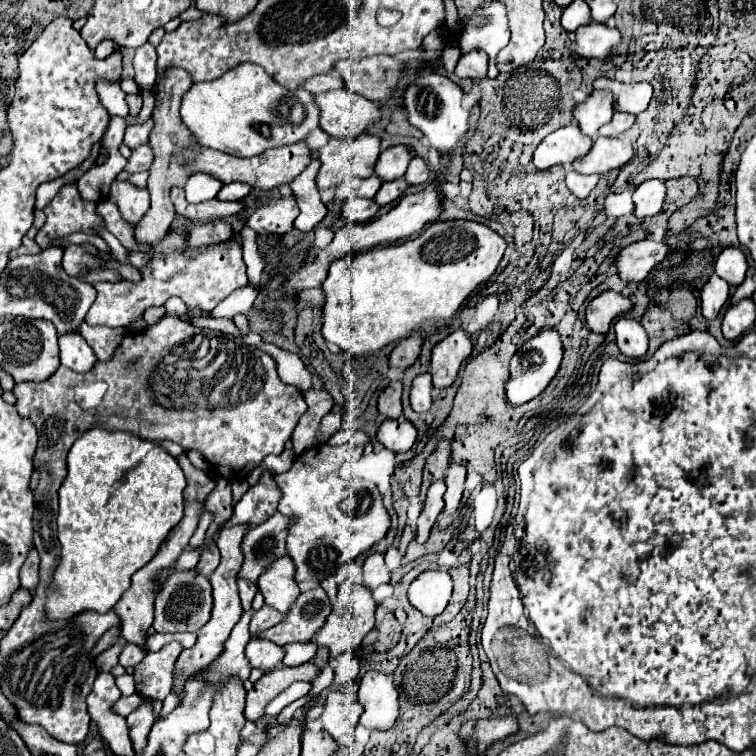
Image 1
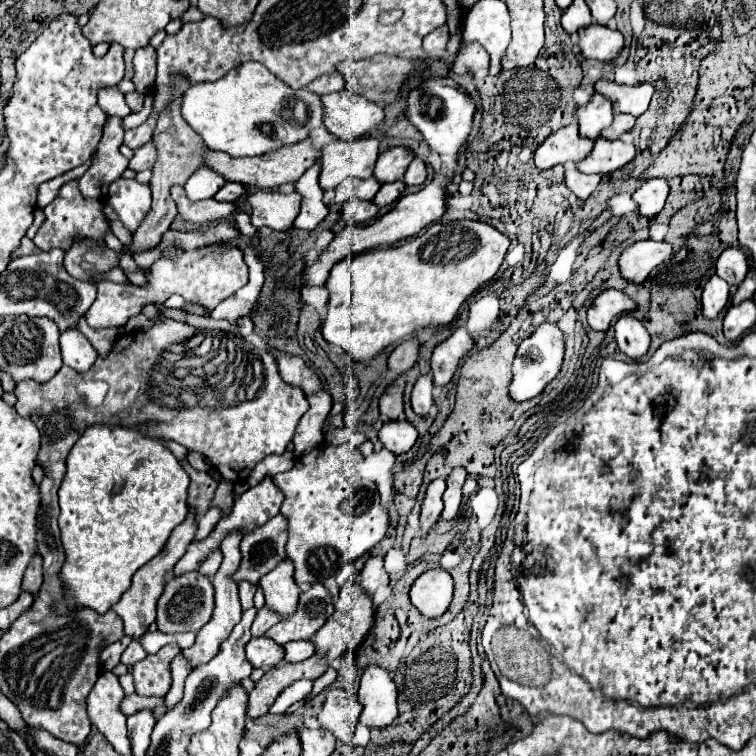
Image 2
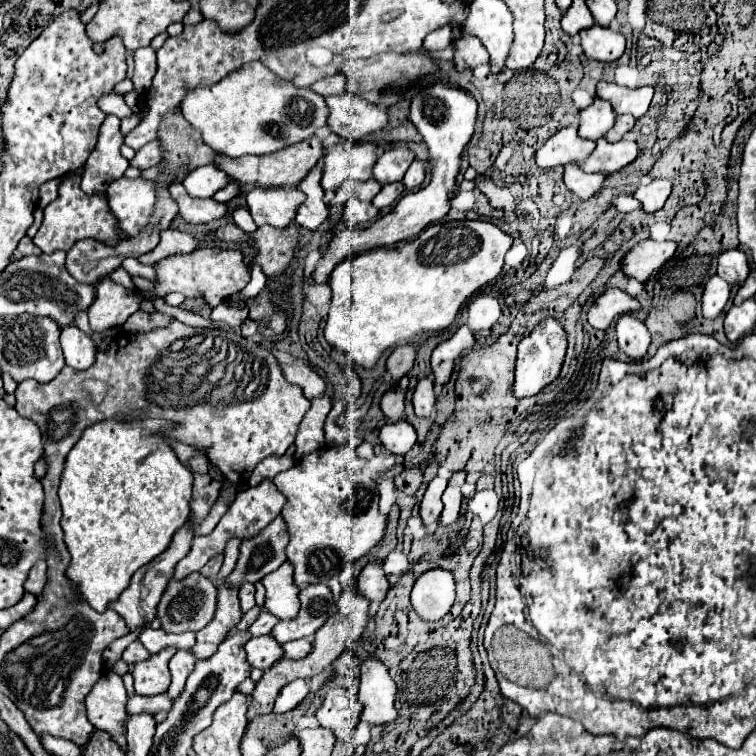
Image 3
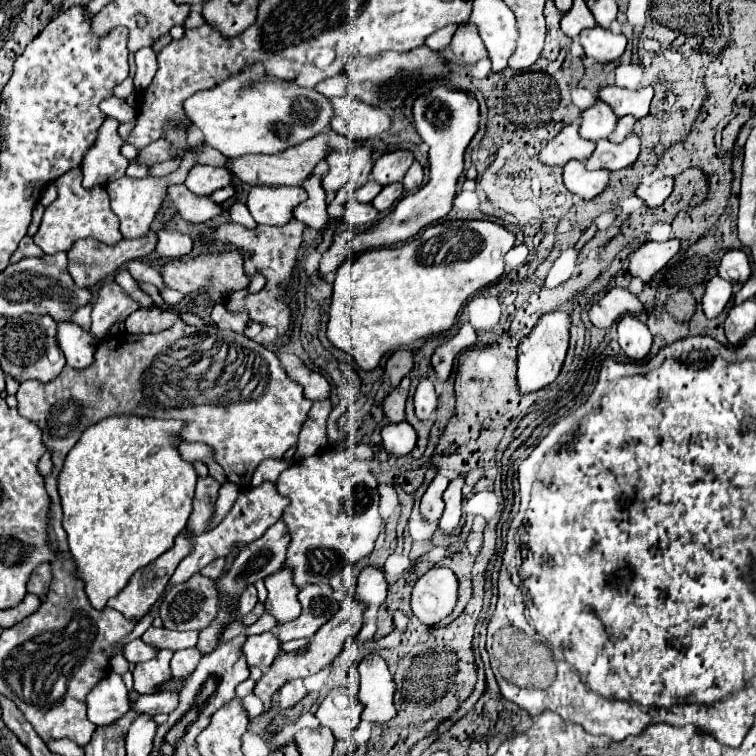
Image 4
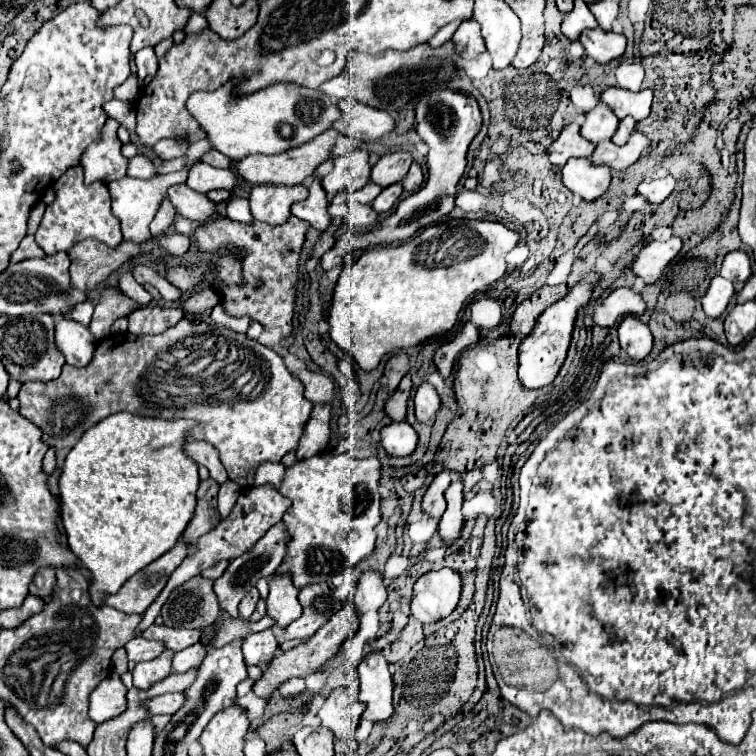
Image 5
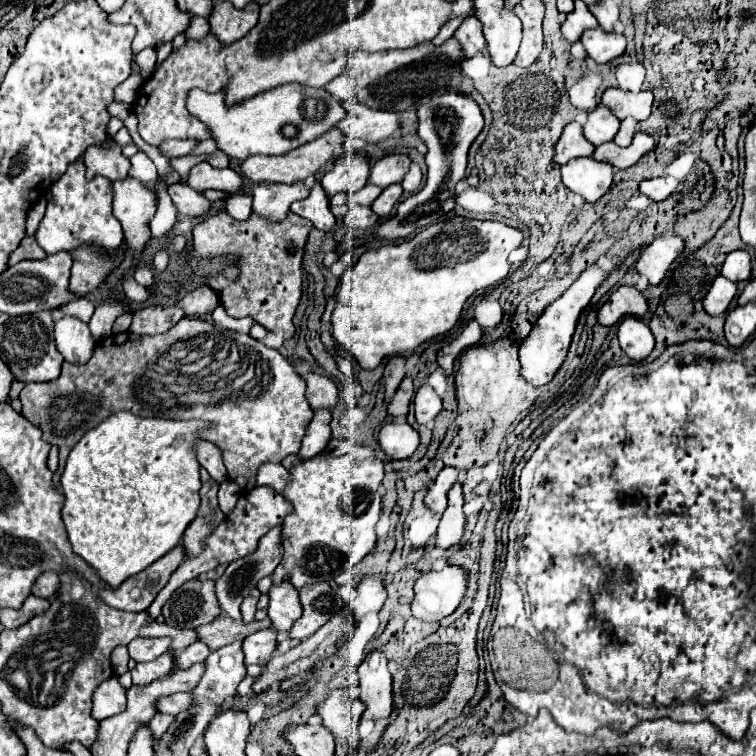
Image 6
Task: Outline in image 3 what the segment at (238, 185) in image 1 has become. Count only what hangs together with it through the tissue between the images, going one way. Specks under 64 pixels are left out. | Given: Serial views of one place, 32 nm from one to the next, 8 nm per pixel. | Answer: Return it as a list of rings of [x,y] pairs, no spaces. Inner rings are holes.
[[[228,182],[222,190],[218,190],[212,198],[218,200],[218,202],[230,202],[234,196],[240,194],[240,186],[236,182]]]

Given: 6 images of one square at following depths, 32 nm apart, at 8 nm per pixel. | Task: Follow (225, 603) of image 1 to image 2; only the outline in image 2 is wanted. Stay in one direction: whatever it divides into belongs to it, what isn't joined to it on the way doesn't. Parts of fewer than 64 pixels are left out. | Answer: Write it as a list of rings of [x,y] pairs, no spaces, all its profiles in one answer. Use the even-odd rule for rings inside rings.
[[[236,530],[236,532],[228,532],[228,536],[224,536],[224,540],[220,542],[220,550],[222,550],[222,564],[218,568],[218,572],[214,574],[212,578],[212,586],[214,586],[214,612],[212,612],[212,618],[210,622],[198,632],[196,636],[196,644],[188,650],[182,650],[182,656],[188,660],[190,668],[194,670],[198,664],[206,664],[208,660],[212,660],[212,656],[216,656],[220,644],[230,636],[232,628],[240,622],[240,616],[242,616],[242,608],[240,608],[240,600],[238,600],[238,586],[234,584],[232,580],[232,574],[236,572],[236,568],[240,566],[240,540],[242,540],[242,532]]]

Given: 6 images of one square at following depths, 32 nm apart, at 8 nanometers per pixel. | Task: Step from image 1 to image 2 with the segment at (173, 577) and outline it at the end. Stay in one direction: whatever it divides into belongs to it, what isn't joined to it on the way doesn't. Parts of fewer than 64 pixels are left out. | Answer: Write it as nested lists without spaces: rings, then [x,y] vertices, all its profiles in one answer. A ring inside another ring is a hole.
[[[188,572],[184,576],[172,576],[158,600],[156,626],[160,632],[198,632],[210,618],[214,610],[214,588],[210,578],[200,572]]]

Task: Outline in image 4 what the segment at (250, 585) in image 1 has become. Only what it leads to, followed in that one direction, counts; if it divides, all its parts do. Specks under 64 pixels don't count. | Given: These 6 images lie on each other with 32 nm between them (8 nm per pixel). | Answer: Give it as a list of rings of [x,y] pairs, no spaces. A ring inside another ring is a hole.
[[[248,586],[244,590],[244,596],[240,596],[240,602],[238,602],[238,608],[240,608],[240,616],[246,616],[254,606],[256,606],[256,588],[254,586]]]

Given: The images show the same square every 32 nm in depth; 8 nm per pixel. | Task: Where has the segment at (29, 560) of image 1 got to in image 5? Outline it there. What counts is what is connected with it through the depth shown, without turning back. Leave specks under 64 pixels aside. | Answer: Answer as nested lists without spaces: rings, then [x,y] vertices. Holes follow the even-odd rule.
[[[40,568],[30,584],[30,594],[34,596],[40,596],[42,600],[46,600],[46,596],[52,592],[56,584],[56,576],[54,576],[54,568]]]

